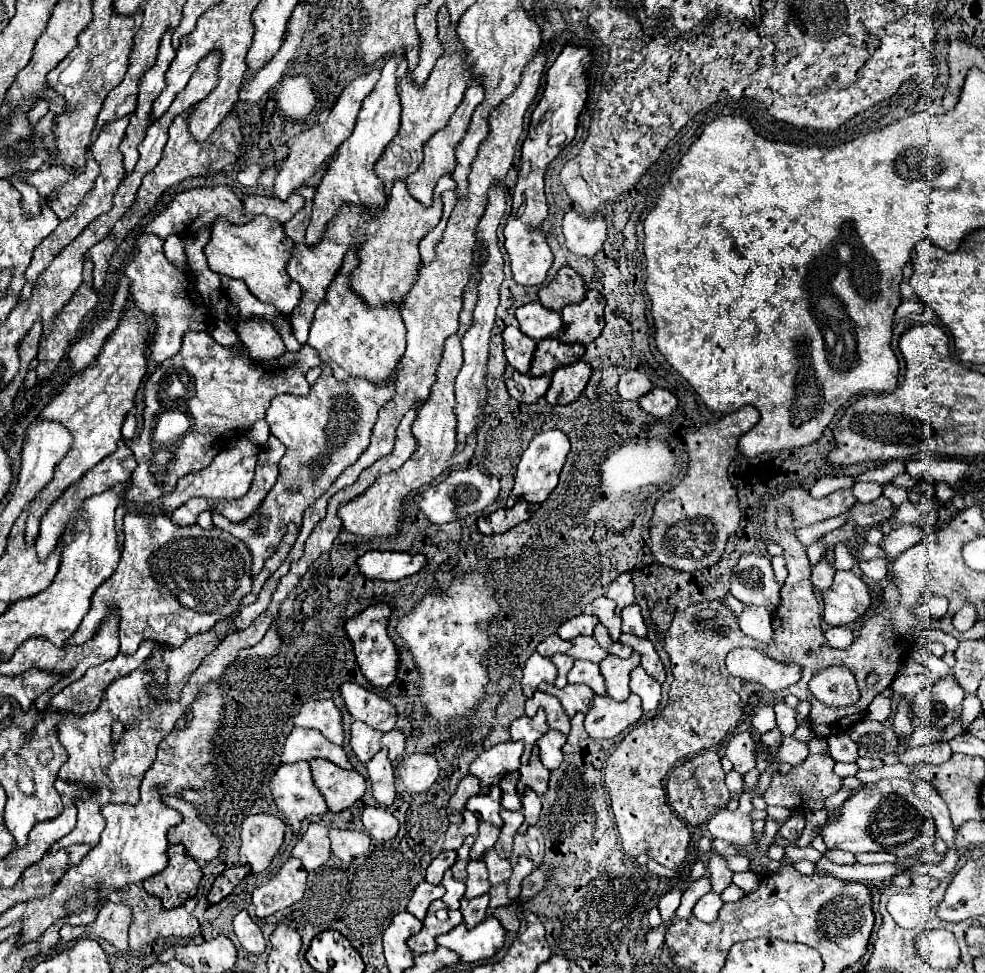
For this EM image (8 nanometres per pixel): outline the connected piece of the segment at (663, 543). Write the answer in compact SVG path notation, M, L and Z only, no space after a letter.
M744 406L736 414L722 416L716 424L706 424L700 430L686 434L690 456L688 472L676 488L658 498L650 520L650 550L660 566L694 572L708 568L722 558L726 540L738 528L742 516L736 490L728 480L728 464L736 456L740 436L754 428L758 418L760 414L754 406Z

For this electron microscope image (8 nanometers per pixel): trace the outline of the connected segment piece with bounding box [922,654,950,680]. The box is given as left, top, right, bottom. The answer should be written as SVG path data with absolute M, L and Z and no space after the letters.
M926 656L924 660L922 660L926 666L928 666L928 674L930 674L930 678L940 678L940 676L946 676L946 674L950 674L950 668L944 664L944 660L942 658L936 658L936 656Z

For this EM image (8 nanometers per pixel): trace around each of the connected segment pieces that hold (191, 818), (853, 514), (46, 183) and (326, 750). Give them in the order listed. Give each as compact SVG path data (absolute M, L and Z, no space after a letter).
M164 796L164 802L172 808L176 808L184 818L178 826L168 830L168 842L184 844L186 852L198 862L214 860L220 852L220 840L218 840L218 836L214 836L210 832L206 822L200 820L198 810L190 802L186 802L182 798L174 798L174 796L172 798Z
M880 496L876 498L874 502L868 502L868 504L862 504L862 502L856 502L848 512L844 512L842 516L848 520L854 520L856 526L862 526L862 528L870 528L870 526L876 526L884 520L888 520L890 516L894 514L894 506L888 498Z
M90 156L80 174L71 174L70 170L62 166L50 166L30 174L28 178L24 178L24 182L35 186L40 196L41 190L44 190L42 198L60 220L66 220L68 216L72 216L84 194L92 188L98 174L100 166Z
M294 728L284 744L282 764L290 764L290 762L298 762L298 760L312 760L312 758L326 758L346 770L354 768L342 746L332 744L316 730Z

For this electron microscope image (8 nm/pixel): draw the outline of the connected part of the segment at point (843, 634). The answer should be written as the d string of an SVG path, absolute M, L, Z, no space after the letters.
M828 626L824 630L824 636L828 640L828 646L832 648L848 648L854 640L852 630L848 626Z

